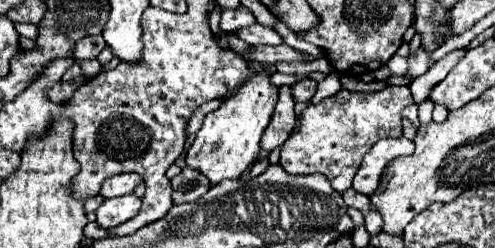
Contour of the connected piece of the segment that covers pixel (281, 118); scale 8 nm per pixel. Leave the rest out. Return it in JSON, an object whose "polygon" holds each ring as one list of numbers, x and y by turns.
{"polygon":[[287,85,281,87,279,101,277,101,275,113,271,117,269,129,265,129,265,137,261,139,263,151,273,151,275,147,281,147,295,127,295,103,293,103,289,89,291,87,287,87]]}

